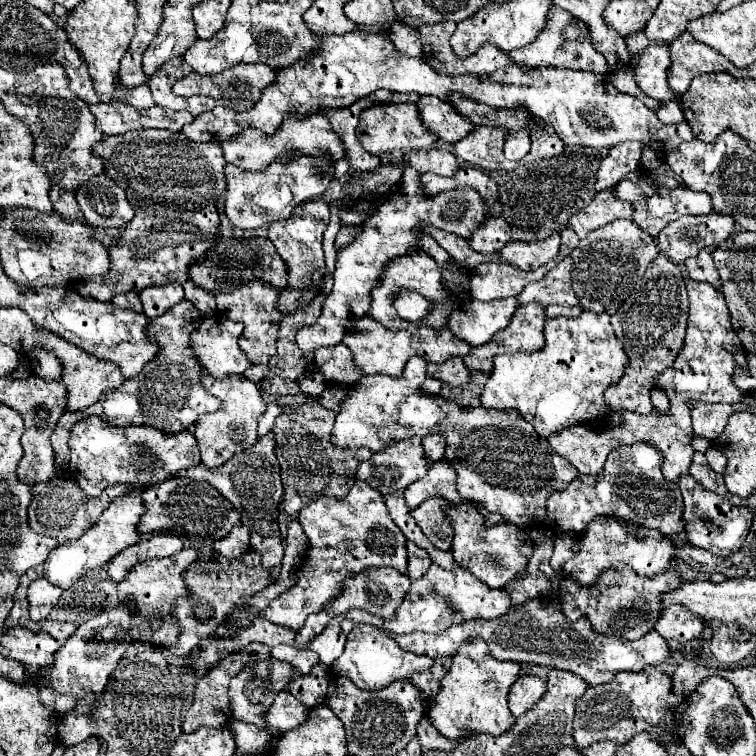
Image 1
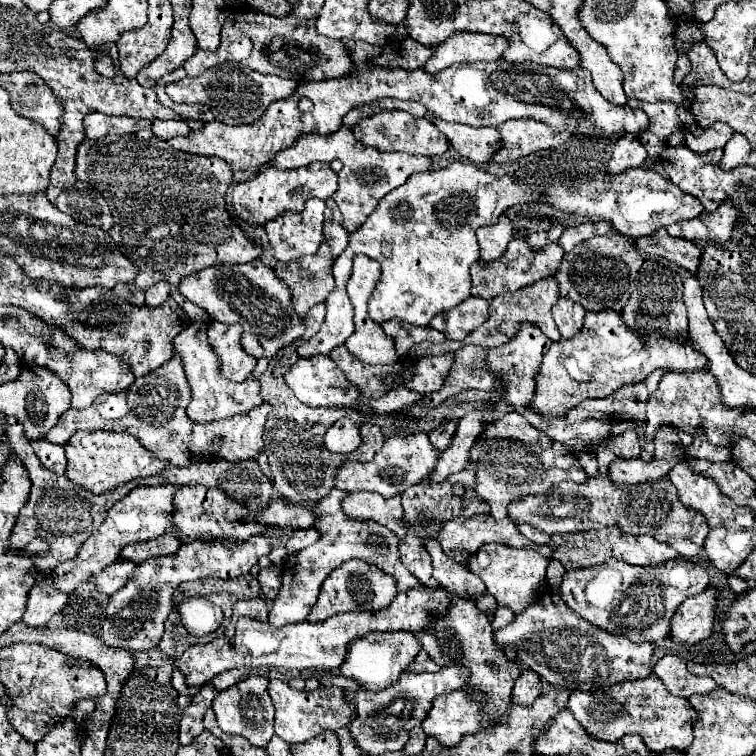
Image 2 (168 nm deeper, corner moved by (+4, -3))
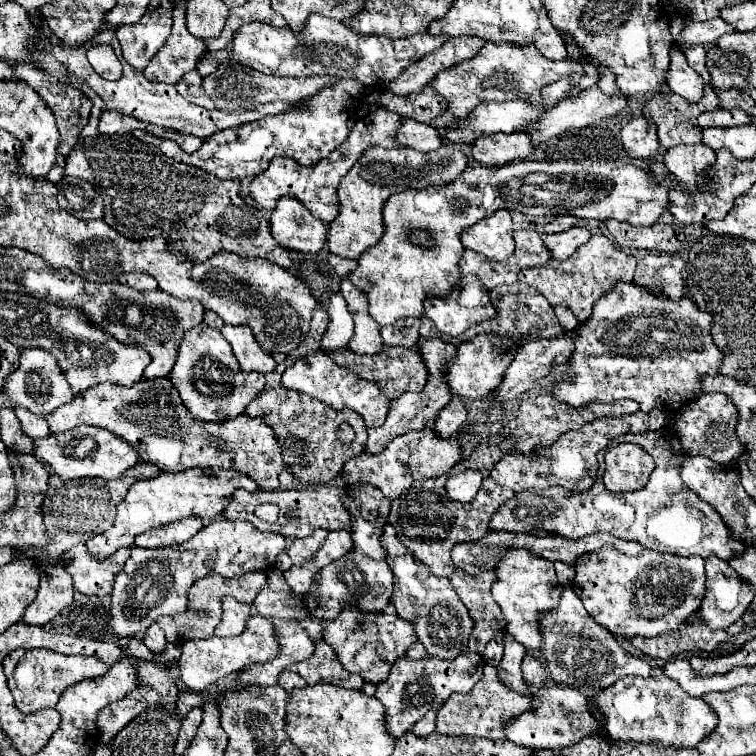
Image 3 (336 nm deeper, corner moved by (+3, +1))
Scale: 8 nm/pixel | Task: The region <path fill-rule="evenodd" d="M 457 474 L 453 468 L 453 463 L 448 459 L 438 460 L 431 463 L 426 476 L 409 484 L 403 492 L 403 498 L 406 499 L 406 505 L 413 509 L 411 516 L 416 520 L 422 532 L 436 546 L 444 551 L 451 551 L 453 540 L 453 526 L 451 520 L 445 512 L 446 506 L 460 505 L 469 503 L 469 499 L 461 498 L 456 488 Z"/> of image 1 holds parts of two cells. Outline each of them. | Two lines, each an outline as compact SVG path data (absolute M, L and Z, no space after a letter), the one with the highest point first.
M442 459L431 463L426 476L409 484L402 495L406 499L406 505L412 509L433 497L444 499L450 506L469 503L469 499L459 496L456 482L457 474L453 463Z
M440 497L428 498L413 509L411 516L436 548L451 551L454 531L451 520L445 512L446 506L447 501Z

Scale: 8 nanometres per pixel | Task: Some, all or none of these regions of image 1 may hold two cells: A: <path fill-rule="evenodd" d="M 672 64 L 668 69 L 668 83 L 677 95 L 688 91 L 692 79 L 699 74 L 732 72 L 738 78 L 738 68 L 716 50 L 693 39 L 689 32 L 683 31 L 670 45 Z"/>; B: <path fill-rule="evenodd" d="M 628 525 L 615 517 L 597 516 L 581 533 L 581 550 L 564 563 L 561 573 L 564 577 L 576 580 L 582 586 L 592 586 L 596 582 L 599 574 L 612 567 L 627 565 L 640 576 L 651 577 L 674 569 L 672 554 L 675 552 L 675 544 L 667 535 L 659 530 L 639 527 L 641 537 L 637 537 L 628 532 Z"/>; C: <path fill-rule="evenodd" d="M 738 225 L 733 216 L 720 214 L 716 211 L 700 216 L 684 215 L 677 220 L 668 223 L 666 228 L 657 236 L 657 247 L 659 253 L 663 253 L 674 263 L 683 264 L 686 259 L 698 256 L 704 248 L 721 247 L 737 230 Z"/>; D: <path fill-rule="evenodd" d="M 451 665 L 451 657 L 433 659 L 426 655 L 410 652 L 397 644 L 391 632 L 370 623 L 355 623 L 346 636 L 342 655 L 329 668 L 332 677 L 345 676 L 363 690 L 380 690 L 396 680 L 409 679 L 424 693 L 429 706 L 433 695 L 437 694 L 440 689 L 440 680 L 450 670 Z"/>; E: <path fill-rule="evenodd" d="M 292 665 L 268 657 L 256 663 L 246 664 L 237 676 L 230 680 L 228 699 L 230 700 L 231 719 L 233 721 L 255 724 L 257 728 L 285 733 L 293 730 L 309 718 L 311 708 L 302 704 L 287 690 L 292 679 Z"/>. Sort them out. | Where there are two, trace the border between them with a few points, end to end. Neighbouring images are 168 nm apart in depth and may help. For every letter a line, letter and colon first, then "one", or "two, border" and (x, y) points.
A: one
B: one
C: one
D: two, border (434, 659), (433, 664), (426, 670), (415, 671), (409, 679)
E: two, border (286, 689), (283, 689), (275, 697), (264, 713), (264, 722), (268, 727)

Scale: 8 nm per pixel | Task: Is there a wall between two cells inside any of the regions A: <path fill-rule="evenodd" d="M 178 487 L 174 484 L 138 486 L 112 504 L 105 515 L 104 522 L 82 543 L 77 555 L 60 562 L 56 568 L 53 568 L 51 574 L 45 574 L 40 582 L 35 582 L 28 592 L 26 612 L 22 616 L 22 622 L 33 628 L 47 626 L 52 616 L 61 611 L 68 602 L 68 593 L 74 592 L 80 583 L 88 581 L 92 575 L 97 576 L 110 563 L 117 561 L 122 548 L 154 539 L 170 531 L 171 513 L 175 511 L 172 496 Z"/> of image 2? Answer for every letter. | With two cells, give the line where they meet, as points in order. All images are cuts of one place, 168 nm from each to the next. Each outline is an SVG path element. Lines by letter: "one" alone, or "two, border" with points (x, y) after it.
A: two, border (51, 574), (52, 584), (58, 590), (67, 593)

